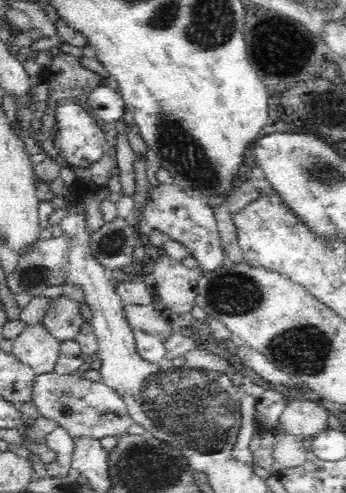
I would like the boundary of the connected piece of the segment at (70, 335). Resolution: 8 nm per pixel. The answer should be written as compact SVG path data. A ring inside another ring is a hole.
M60 295L48 299L46 314L40 323L50 336L61 343L66 340L75 340L84 321L79 303Z

